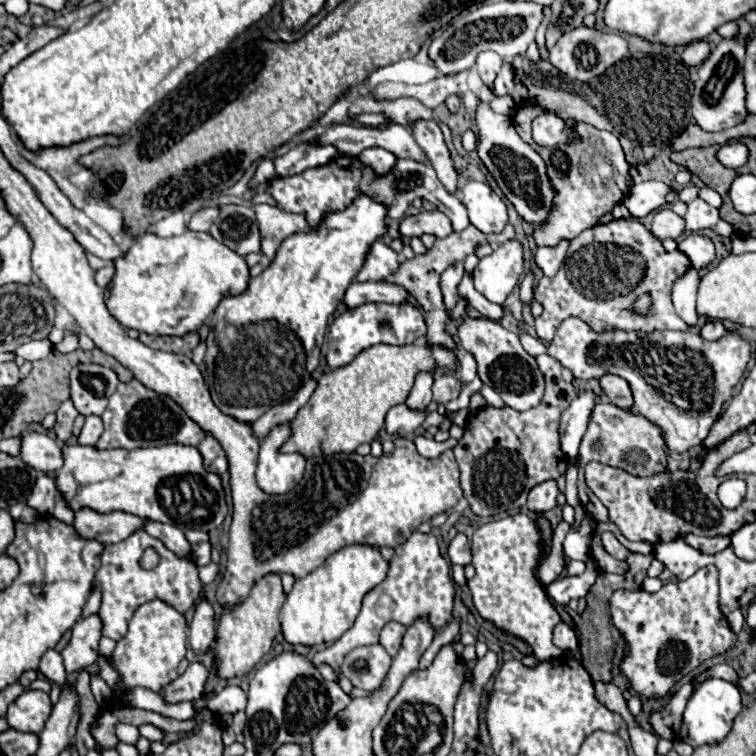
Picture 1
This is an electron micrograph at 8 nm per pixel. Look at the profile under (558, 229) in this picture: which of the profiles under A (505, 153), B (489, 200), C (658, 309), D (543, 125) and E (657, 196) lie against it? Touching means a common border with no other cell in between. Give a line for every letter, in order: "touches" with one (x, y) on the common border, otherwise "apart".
A: touches (545, 168)
B: apart
C: touches (583, 230)
D: touches (560, 143)
E: touches (627, 192)

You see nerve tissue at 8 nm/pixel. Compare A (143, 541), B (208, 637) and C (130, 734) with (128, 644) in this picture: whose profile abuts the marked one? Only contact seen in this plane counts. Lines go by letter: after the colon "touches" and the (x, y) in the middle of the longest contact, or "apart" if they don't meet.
A: touches (144, 603)
B: touches (186, 636)
C: apart

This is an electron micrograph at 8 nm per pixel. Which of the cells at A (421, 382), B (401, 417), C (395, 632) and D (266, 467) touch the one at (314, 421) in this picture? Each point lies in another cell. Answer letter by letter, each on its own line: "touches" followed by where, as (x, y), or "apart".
A: touches (414, 381)
B: touches (389, 410)
C: apart
D: touches (290, 452)

